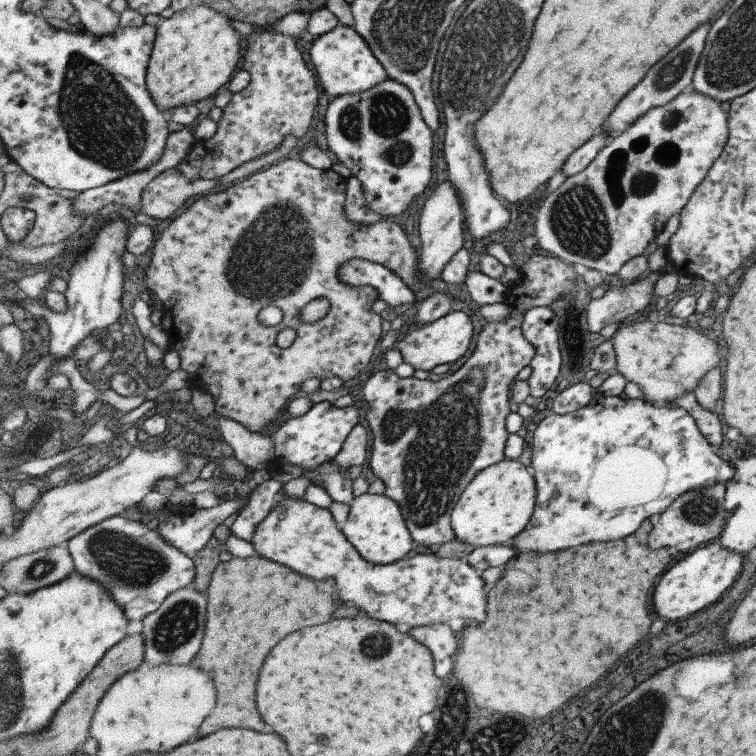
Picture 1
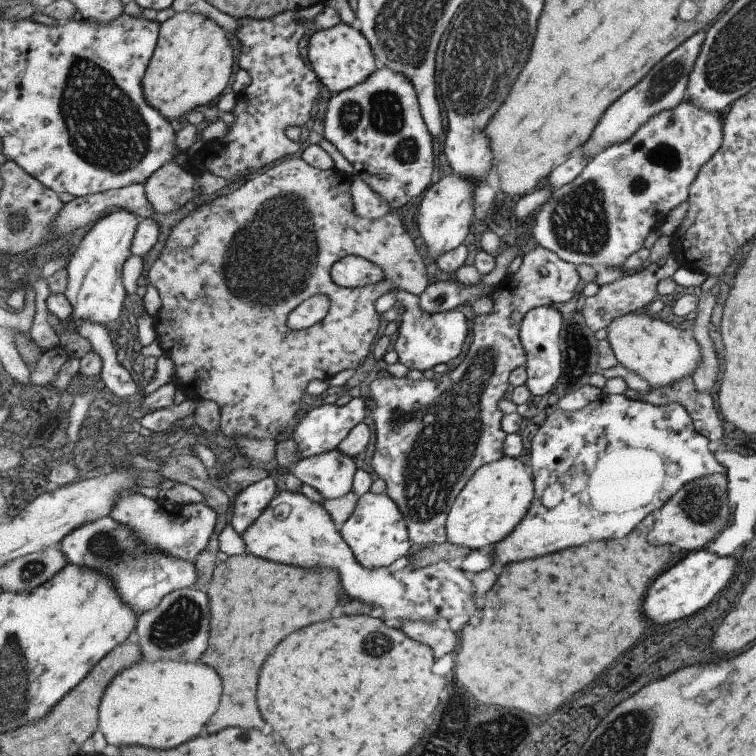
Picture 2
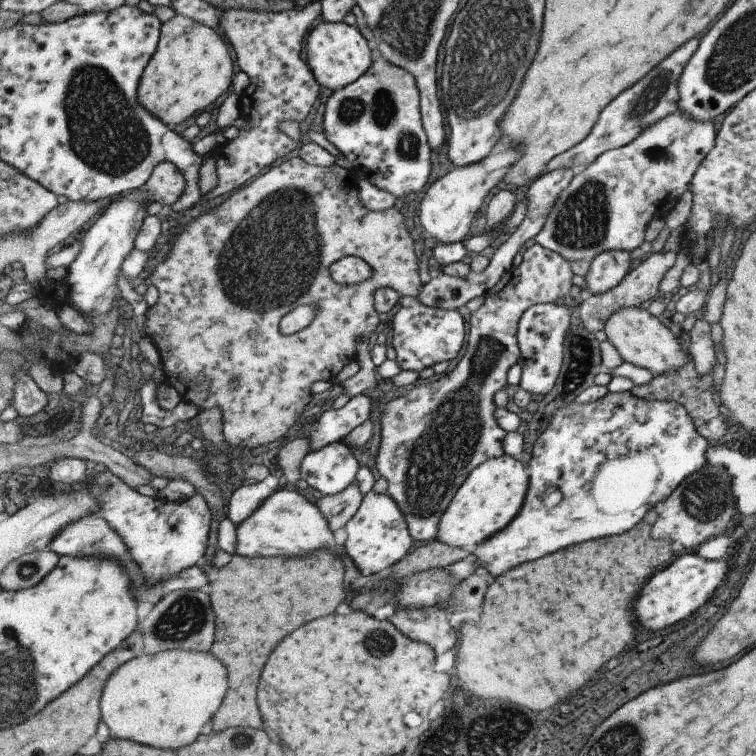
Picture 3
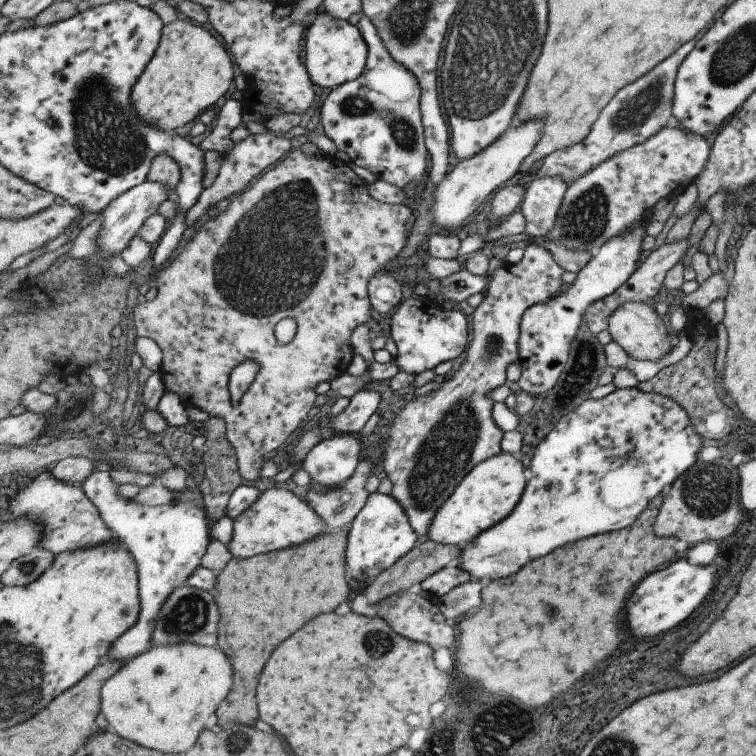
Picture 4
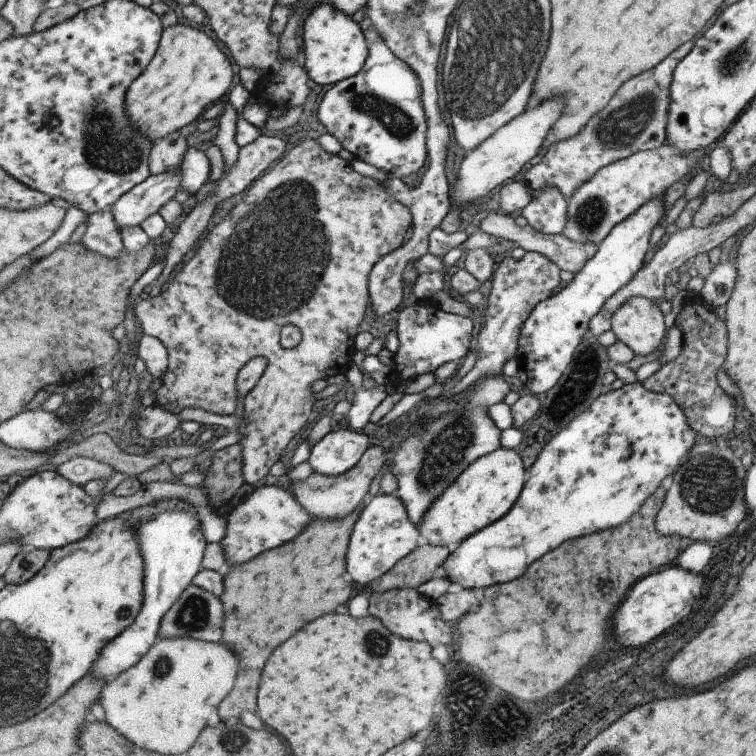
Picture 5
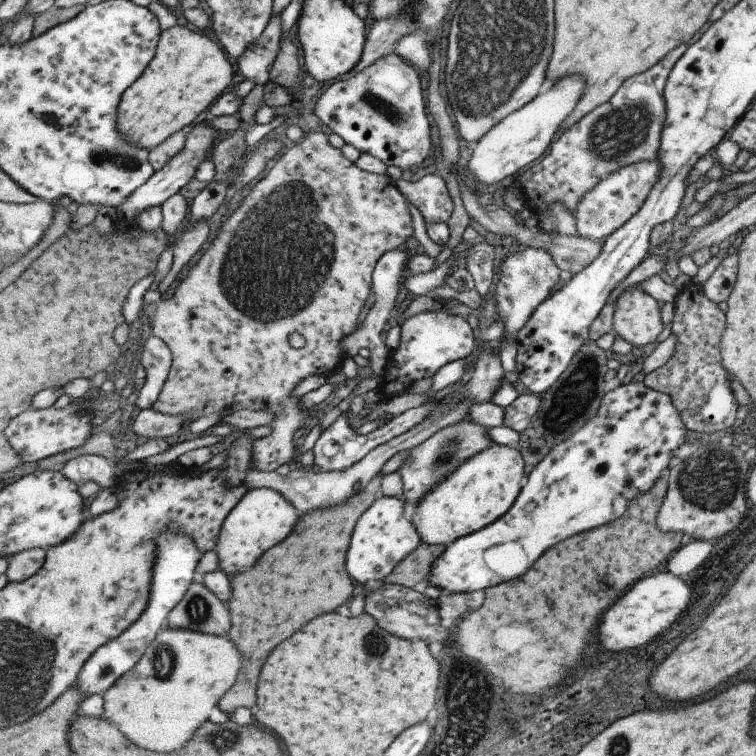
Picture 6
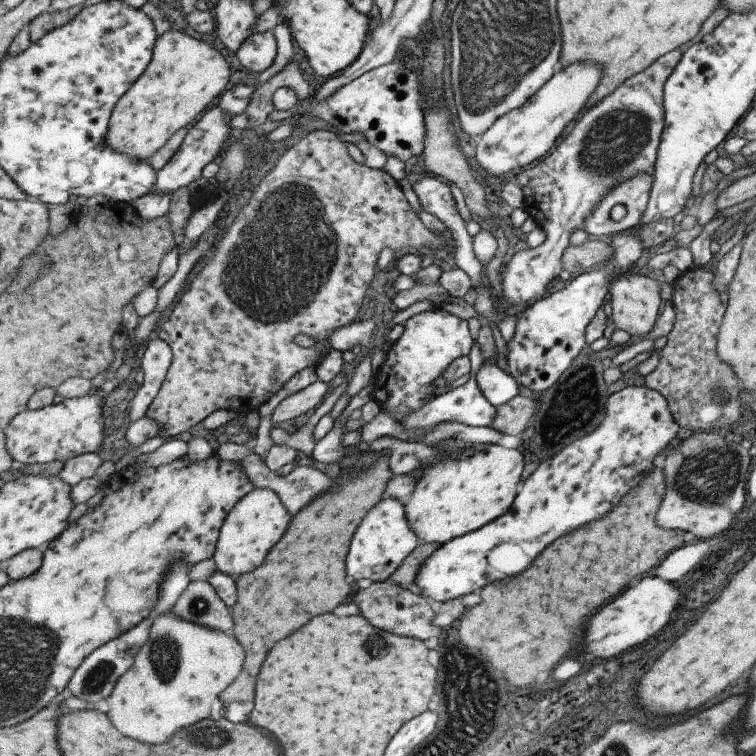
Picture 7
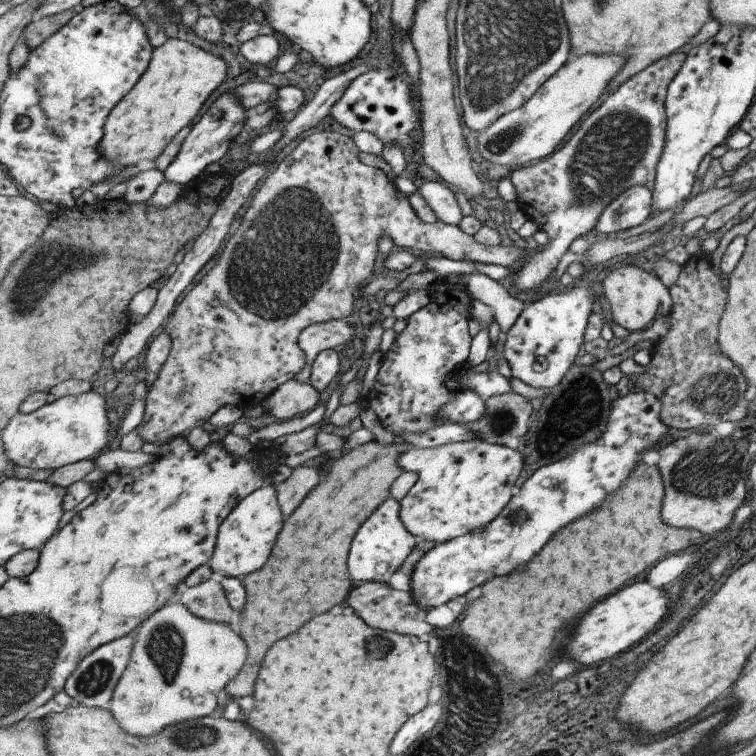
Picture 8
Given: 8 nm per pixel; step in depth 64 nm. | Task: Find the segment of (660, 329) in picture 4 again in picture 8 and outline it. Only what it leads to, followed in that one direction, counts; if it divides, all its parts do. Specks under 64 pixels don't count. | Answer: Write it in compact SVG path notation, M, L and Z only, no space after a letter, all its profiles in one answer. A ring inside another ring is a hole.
M636 263L635 265L624 264L609 271L602 282L602 292L612 306L614 320L623 328L635 332L655 320L655 316L661 308L661 296L665 296L670 290L663 281L659 280L659 277L649 274Z

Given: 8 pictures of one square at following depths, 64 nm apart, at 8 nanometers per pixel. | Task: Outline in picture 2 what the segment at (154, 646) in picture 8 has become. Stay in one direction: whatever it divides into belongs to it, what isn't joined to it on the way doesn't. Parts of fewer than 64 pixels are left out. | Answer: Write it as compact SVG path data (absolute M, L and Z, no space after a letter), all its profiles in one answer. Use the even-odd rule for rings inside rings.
M145 658L133 666L115 675L106 693L100 701L100 719L98 730L105 734L107 744L118 748L125 745L143 745L157 750L177 748L203 732L203 726L211 720L211 716L219 710L223 696L223 678L221 674L203 662L173 662L173 660L159 660L151 662Z

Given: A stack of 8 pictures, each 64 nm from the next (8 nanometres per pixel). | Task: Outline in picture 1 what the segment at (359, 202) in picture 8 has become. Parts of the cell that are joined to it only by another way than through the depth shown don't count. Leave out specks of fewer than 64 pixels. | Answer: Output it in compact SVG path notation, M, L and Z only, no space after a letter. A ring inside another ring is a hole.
M287 158L287 160L282 160L281 163L275 164L275 166L271 165L263 172L256 172L249 177L233 182L231 186L225 190L225 192L213 192L213 194L209 194L204 197L202 196L201 198L195 200L195 202L193 202L189 208L185 208L185 210L179 212L176 215L176 218L170 222L167 228L160 230L159 238L155 240L154 246L152 247L153 249L150 264L145 270L145 287L153 292L155 297L162 302L165 316L163 316L163 324L161 326L163 327L164 332L167 334L169 348L178 351L178 354L180 355L180 368L189 374L189 378L191 380L190 386L193 386L193 388L201 388L201 386L203 386L203 388L207 388L207 390L213 394L213 398L215 398L216 401L216 413L223 416L223 418L229 418L230 420L239 422L239 424L243 424L243 426L245 426L250 432L258 433L263 432L263 430L269 430L269 432L271 432L273 427L277 426L277 424L280 423L283 418L286 418L287 413L285 411L288 403L297 396L302 395L301 384L303 384L307 378L316 378L322 380L325 378L337 377L346 382L352 378L355 378L355 376L357 376L357 374L359 374L359 372L361 372L361 370L363 370L363 368L365 368L365 366L371 362L371 358L373 358L373 350L377 348L377 344L379 344L379 341L381 342L381 338L383 338L383 335L381 335L383 334L383 318L377 314L377 312L373 312L373 304L375 304L375 302L379 299L379 290L375 290L373 286L351 286L351 284L345 284L345 282L339 278L339 268L341 268L343 264L347 264L347 262L351 262L351 260L367 260L378 264L383 264L383 266L387 266L389 270L393 270L397 276L401 276L401 278L405 280L405 284L411 288L411 291L414 292L417 290L419 295L419 290L423 290L423 282L421 282L421 278L419 278L419 251L417 251L416 248L413 248L413 244L409 242L409 238L407 238L408 236L405 234L403 226L399 224L399 220L386 218L382 219L380 222L377 222L375 225L367 225L364 223L359 224L359 222L351 222L351 220L347 218L347 214L345 214L345 202L347 201L346 191L348 188L347 182L348 179L343 178L343 176L341 176L339 172L335 172L335 170L318 170L317 168L307 164L307 162L304 162L302 158ZM317 298L327 298L327 300L330 300L329 312L327 312L327 316L321 318L321 320L317 320L317 322L303 322L303 320L299 318L299 312L301 312L301 310L303 310L307 304L311 304L313 300L317 300ZM266 306L277 307L281 310L283 318L279 324L269 327L263 326L263 324L259 322L259 312L261 312L261 310L263 310L263 308ZM285 328L294 329L296 331L296 339L288 348L281 348L281 346L277 344L277 336L279 336L279 332L283 332Z

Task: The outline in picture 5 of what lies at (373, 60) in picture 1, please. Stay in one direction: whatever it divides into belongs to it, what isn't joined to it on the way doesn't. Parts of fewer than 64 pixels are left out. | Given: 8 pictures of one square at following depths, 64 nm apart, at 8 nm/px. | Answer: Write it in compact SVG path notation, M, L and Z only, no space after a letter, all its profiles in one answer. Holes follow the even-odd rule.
M331 4L318 6L304 22L302 55L306 60L307 74L320 84L336 85L338 82L358 74L365 68L370 48L361 26L347 14L335 10Z

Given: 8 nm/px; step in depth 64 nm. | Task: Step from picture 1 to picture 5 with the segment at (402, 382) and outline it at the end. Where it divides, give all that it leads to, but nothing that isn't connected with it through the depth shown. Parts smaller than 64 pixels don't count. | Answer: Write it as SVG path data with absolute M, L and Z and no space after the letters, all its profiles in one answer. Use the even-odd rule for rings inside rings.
M526 251L518 260L507 254L502 257L493 276L492 288L486 295L486 302L483 304L487 310L477 337L478 360L449 392L439 398L450 397L467 390L483 377L503 375L505 363L517 356L522 328L531 313L534 312L534 308L540 302L559 292L563 284L561 269L555 266L547 255L537 251ZM459 407L457 411L446 415L442 419L434 421L423 433L419 433L420 425L413 424L407 430L407 436L399 444L394 458L391 460L391 472L398 481L398 488L395 492L406 504L410 518L415 525L424 522L427 510L434 505L452 485L454 485L465 473L469 466L479 461L483 456L495 453L502 448L501 429L497 428L493 419L487 414L487 407L467 409Z

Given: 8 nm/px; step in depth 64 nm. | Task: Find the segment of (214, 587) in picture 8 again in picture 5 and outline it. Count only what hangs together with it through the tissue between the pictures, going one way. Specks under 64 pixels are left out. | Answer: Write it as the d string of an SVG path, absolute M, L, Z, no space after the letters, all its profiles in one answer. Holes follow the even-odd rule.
M192 584L183 591L179 600L176 600L171 610L163 617L159 637L191 637L217 642L223 638L223 626L225 626L225 612L223 612L221 600L208 590Z

